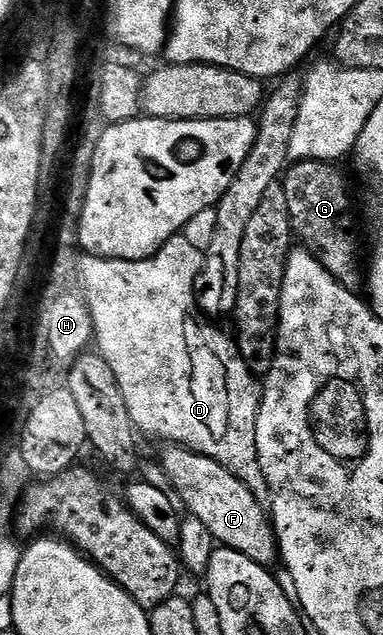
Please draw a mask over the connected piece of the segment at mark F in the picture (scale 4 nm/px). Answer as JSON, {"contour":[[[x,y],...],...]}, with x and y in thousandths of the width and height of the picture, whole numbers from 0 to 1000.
{"contour":[[[439,702],[431,707],[413,718],[413,726],[441,750],[454,772],[473,781],[488,811],[517,816],[517,822],[527,822],[527,828],[548,835],[567,858],[606,863],[621,872],[642,872],[642,879],[692,891],[721,885],[721,835],[692,795],[668,787],[663,778],[653,778],[648,767],[611,753],[601,740],[559,728],[559,721],[520,718],[514,712],[467,702]]]}

